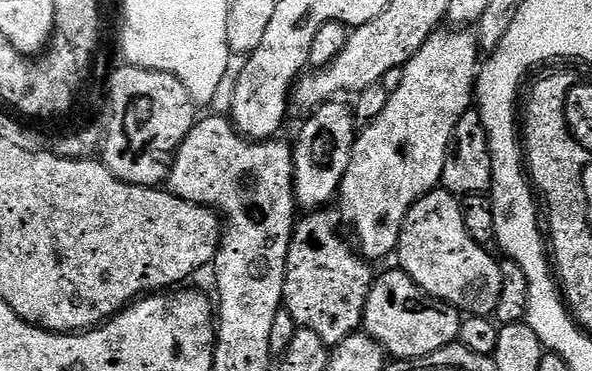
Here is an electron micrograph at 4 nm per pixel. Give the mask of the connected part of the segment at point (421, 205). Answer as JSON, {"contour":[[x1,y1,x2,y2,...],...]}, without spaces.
{"contour":[[442,188,418,198,413,208,409,208,397,247,398,265,426,294,449,303,467,316,494,315,497,300,501,300,501,265,491,253,469,236,460,199]]}

